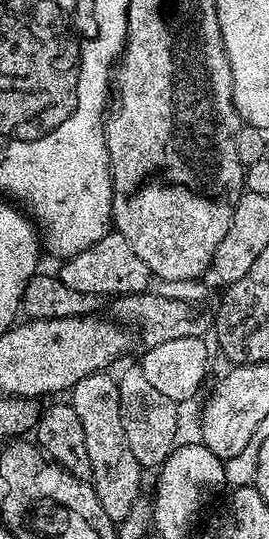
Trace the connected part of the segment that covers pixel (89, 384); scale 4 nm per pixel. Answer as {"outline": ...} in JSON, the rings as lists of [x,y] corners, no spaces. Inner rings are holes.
{"outline":[[[109,371],[93,372],[88,374],[88,378],[80,378],[76,386],[68,393],[68,403],[76,410],[76,418],[80,418],[80,426],[84,426],[84,442],[88,445],[88,458],[90,459],[90,475],[96,498],[100,498],[100,507],[104,509],[104,514],[115,522],[120,522],[128,518],[132,511],[132,506],[143,495],[142,476],[144,470],[136,462],[132,450],[128,450],[128,438],[124,434],[124,422],[122,421],[122,411],[120,410],[120,390],[117,379]]]}

